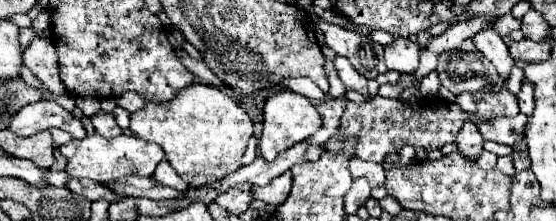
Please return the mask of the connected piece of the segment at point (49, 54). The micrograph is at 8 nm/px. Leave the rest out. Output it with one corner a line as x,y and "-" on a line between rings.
52,38
32,40
24,52
24,66
32,70
32,74
42,80
54,94
66,94
58,76
58,56

